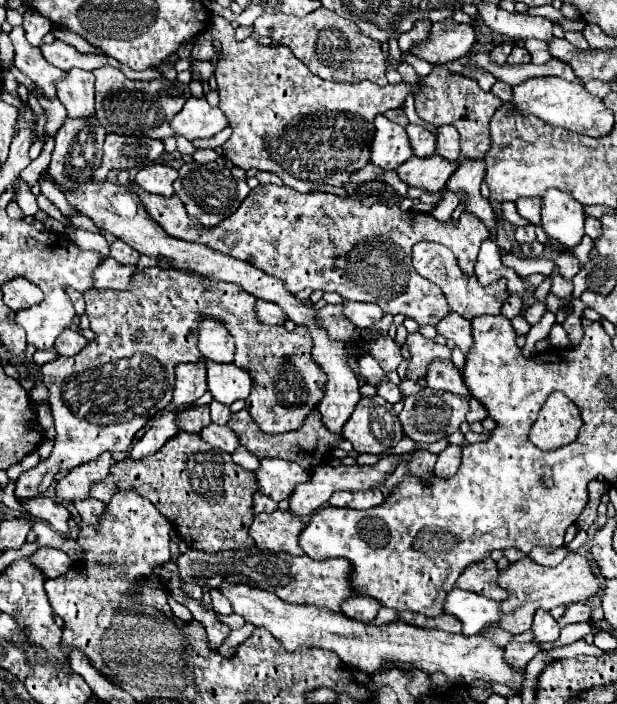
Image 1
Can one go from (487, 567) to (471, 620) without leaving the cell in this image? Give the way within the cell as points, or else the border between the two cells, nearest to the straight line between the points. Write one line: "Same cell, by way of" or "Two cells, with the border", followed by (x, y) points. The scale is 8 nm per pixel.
Two cells, with the border (456, 587), (464, 590), (471, 590), (472, 592), (487, 595), (487, 597), (496, 599), (497, 601), (501, 601)

